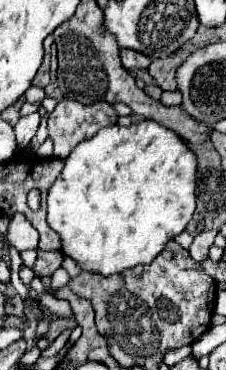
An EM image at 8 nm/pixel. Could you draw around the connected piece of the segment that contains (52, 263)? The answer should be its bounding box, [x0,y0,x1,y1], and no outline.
[34,250,62,276]

